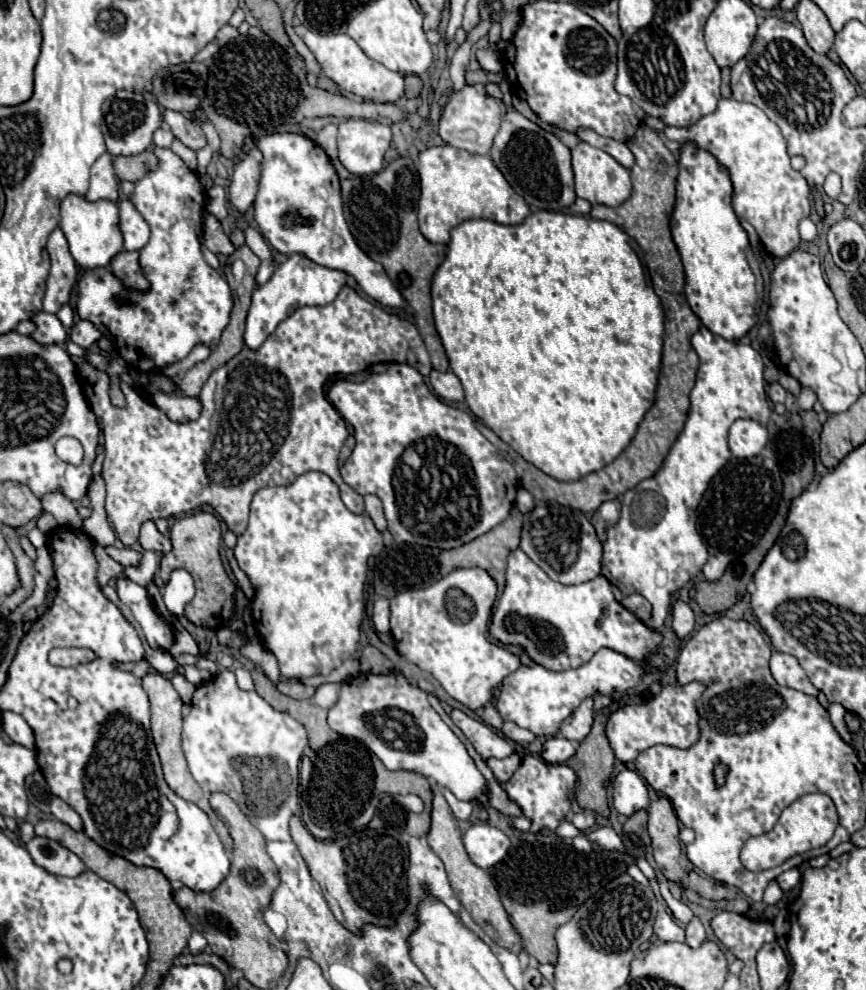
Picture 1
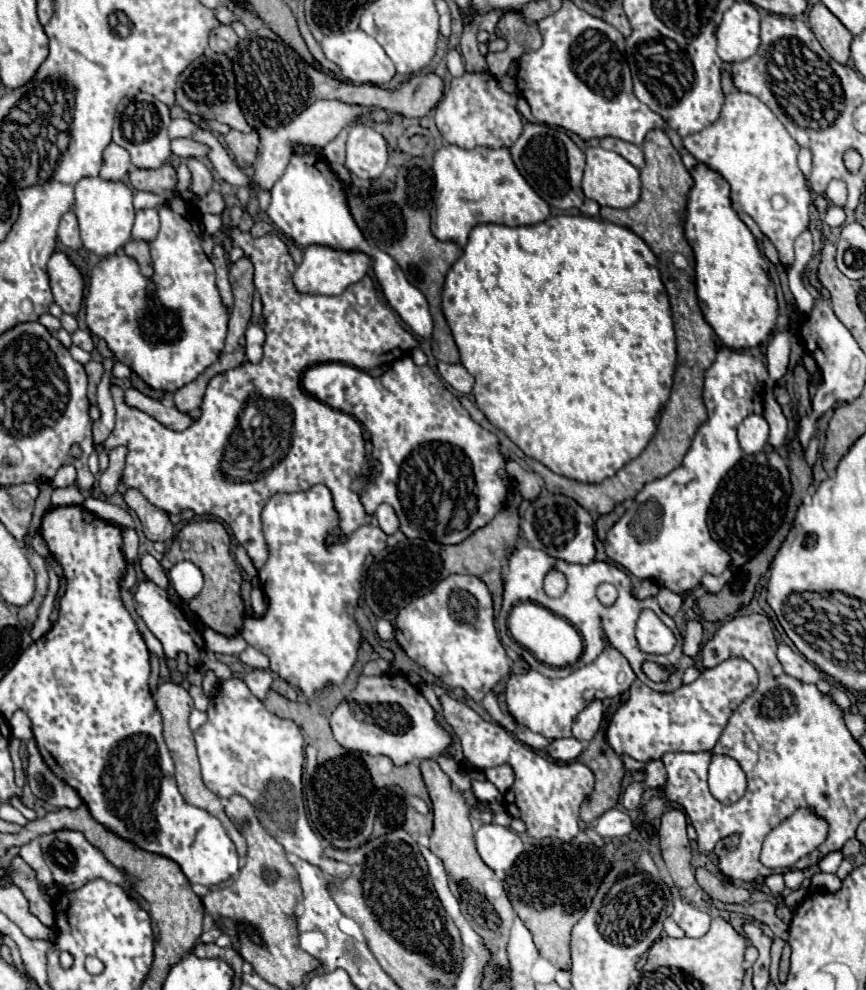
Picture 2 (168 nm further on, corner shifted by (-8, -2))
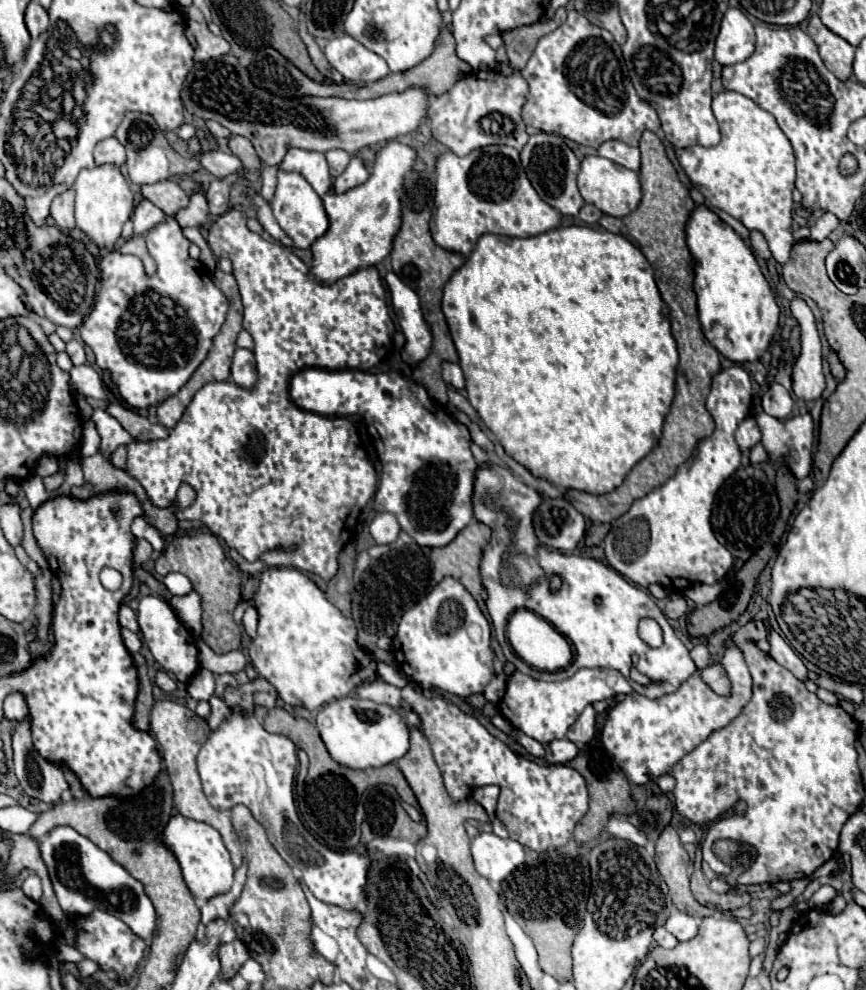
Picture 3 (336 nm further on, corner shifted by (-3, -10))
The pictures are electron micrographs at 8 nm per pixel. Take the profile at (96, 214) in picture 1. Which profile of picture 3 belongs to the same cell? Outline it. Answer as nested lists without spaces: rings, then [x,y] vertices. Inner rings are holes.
[[[95,165],[93,169],[83,169],[75,179],[75,219],[77,225],[99,245],[113,247],[121,237],[123,223],[133,213],[133,189],[121,175],[117,165]]]

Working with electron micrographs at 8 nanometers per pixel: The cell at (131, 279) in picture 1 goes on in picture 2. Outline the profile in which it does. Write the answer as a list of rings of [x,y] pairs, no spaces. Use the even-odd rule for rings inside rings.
[[[128,241],[124,245],[124,253],[138,261],[140,273],[144,273],[144,277],[152,277],[152,259],[150,259],[150,251],[148,251],[148,243],[144,243],[144,241]]]

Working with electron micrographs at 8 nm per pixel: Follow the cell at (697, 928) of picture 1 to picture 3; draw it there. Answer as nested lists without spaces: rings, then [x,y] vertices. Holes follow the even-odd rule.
[[[673,911],[669,915],[667,923],[665,923],[665,929],[669,933],[673,933],[679,941],[689,941],[691,937],[695,937],[699,925],[697,925],[697,921],[691,915],[681,913],[681,911]]]

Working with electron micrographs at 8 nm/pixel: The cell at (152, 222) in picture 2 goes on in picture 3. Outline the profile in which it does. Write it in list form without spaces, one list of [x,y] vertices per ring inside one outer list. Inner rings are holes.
[[[141,199],[133,211],[133,227],[135,227],[135,235],[145,235],[151,227],[155,227],[157,223],[161,223],[165,219],[165,213],[155,207],[151,201]]]

